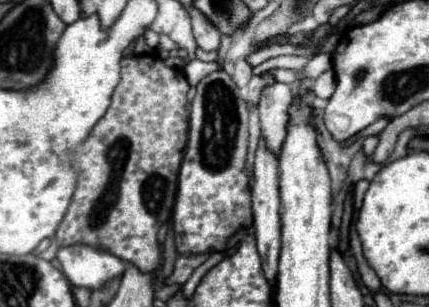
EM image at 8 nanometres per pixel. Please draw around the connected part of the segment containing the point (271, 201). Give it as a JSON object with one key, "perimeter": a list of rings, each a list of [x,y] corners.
{"perimeter":[[[260,141],[254,163],[254,187],[252,187],[252,215],[254,215],[254,231],[258,253],[262,257],[262,269],[268,283],[276,285],[278,273],[278,257],[280,257],[280,195],[278,195],[278,159],[268,153],[264,141]]]}

